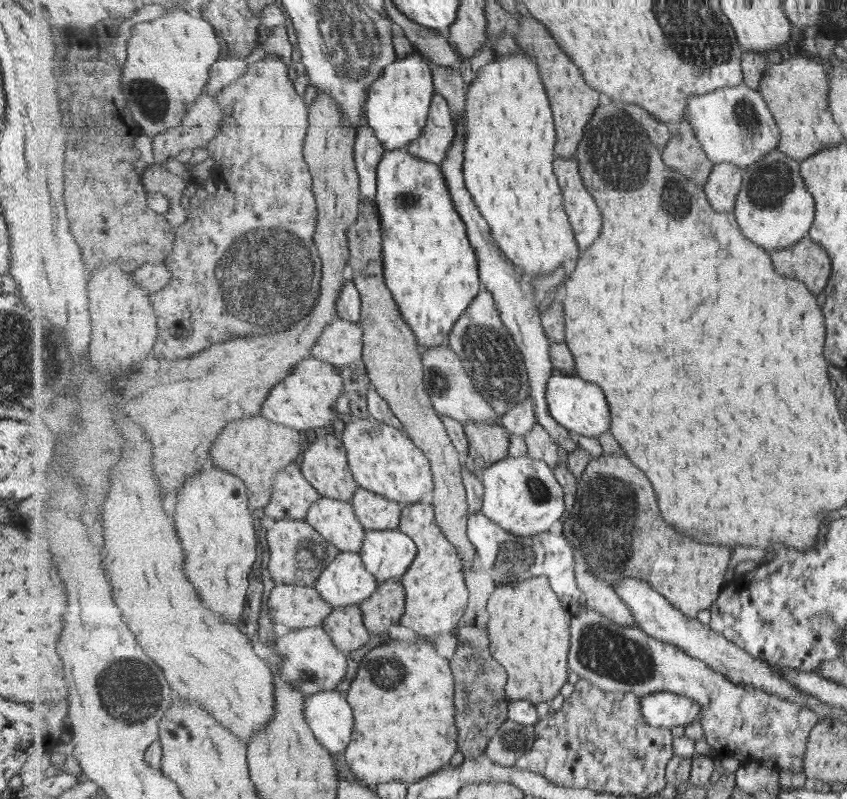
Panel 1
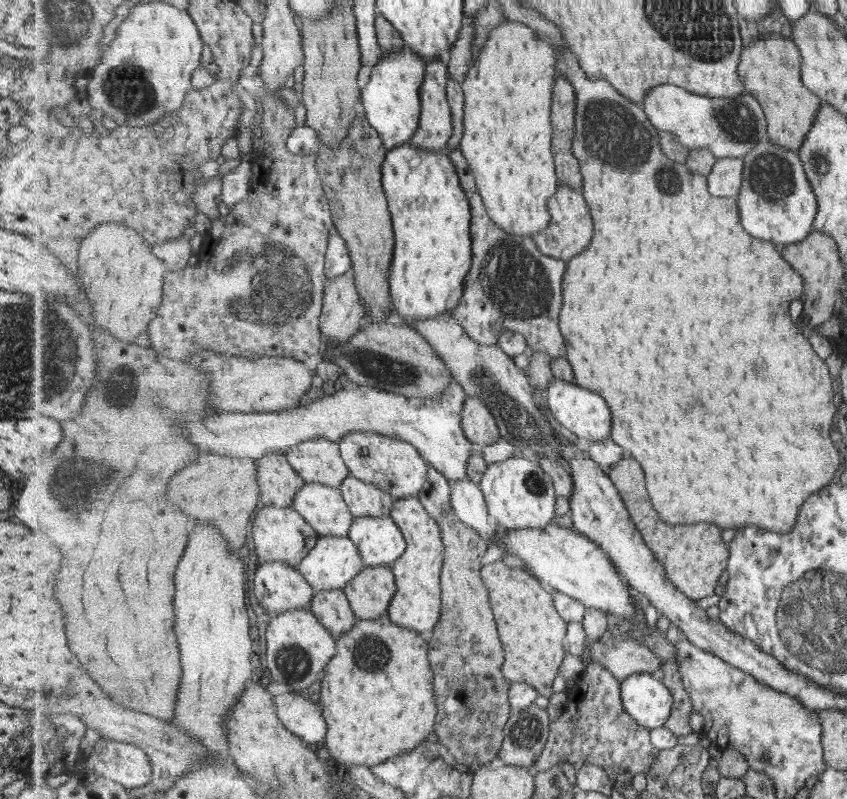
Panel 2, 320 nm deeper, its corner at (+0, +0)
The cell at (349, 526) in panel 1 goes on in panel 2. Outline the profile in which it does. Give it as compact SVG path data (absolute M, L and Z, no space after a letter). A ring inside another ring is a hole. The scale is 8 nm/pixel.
M306 483L296 496L293 508L321 537L347 538L356 521L341 490L321 483Z

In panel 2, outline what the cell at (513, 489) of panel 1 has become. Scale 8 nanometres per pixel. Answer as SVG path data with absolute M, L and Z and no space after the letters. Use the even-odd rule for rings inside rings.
M509 455L504 461L487 464L479 486L486 499L488 514L497 527L509 530L545 528L555 519L557 492L553 478L531 458Z

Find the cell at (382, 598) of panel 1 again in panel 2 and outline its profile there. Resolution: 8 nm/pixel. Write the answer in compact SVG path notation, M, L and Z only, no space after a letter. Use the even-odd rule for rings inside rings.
M365 566L364 570L360 572L347 586L344 588L353 613L356 614L357 619L361 620L377 620L381 616L389 615L389 606L392 603L393 597L397 592L396 575L392 571L391 566Z

